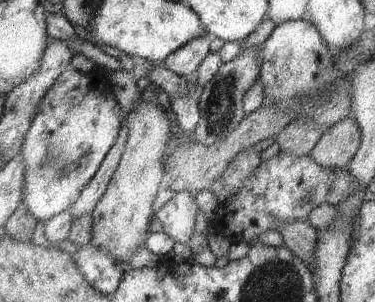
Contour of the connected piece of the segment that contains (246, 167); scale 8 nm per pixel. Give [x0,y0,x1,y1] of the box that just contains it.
[220,148,259,200]

